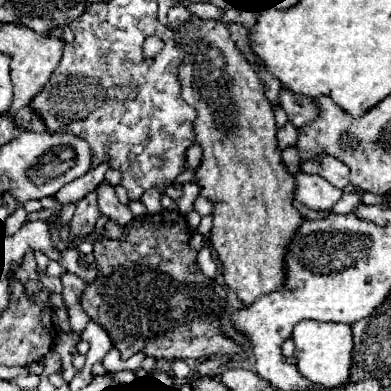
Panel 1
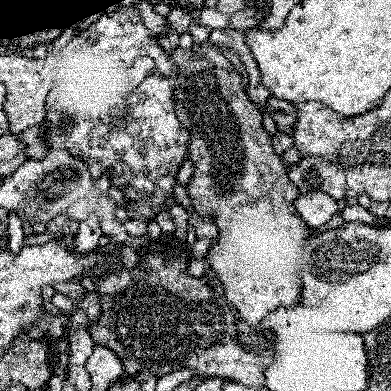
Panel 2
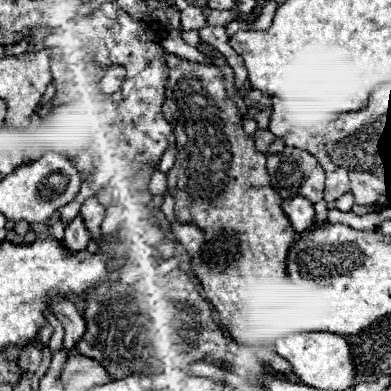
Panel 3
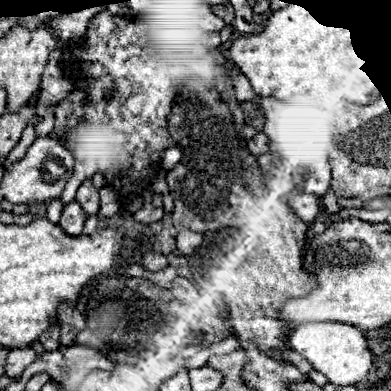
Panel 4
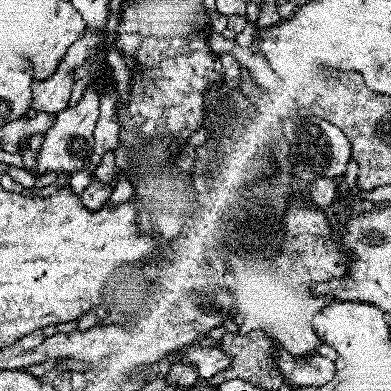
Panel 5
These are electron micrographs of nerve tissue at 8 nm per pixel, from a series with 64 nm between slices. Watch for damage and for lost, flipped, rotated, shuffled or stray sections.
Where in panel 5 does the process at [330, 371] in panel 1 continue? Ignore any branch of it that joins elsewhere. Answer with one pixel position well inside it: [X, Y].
[358, 331]

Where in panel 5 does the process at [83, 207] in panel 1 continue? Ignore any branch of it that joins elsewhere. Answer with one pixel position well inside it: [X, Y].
[95, 196]

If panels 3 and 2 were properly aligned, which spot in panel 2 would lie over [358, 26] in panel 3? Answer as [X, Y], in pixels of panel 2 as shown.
[372, 23]

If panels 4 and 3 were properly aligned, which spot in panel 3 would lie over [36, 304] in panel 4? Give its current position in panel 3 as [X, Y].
[42, 313]

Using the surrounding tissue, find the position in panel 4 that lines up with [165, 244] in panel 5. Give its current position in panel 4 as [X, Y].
[146, 259]

